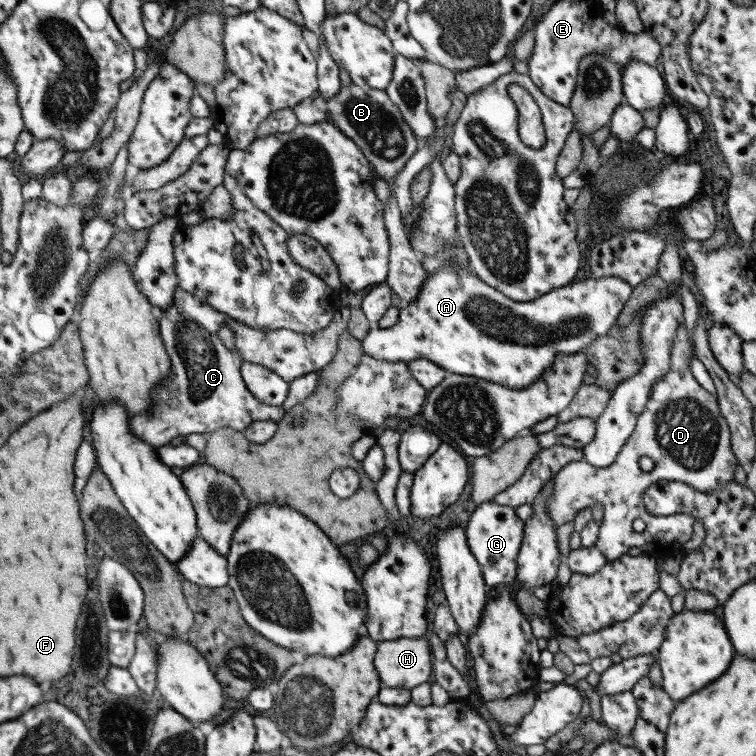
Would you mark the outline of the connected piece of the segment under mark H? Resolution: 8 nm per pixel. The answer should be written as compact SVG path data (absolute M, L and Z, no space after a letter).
M427 637L377 642L374 664L382 686L413 689L432 680L432 651Z

